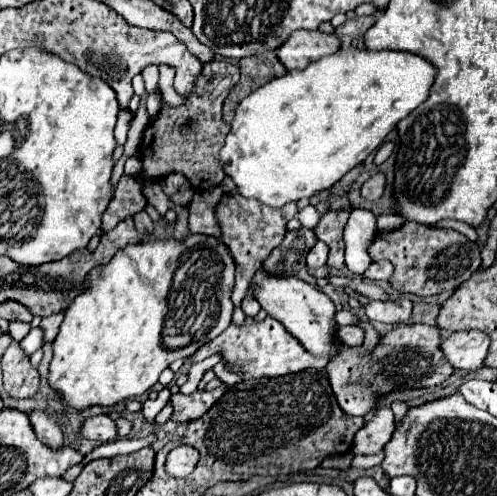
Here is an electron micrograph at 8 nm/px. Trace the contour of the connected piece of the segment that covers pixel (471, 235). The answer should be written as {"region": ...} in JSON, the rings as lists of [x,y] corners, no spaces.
{"region":[[[442,221],[442,223],[436,223],[436,225],[432,225],[432,227],[434,227],[434,229],[444,229],[444,227],[450,227],[450,229],[456,229],[456,231],[464,233],[468,239],[476,241],[476,231],[474,231],[470,225],[460,223],[460,221]]]}

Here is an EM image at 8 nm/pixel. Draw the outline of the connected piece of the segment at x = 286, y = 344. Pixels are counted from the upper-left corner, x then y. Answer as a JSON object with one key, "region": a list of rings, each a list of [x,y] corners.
{"region":[[[266,317],[262,323],[252,323],[252,325],[234,325],[230,323],[230,327],[218,335],[216,339],[212,339],[210,343],[202,345],[192,359],[194,361],[202,361],[214,353],[222,353],[222,357],[226,359],[226,363],[236,363],[242,367],[244,371],[244,379],[260,379],[260,377],[280,377],[280,375],[290,375],[290,373],[298,373],[302,369],[314,367],[314,369],[322,369],[326,367],[328,359],[326,357],[314,357],[310,353],[306,353],[306,349],[298,343],[298,339],[294,339],[284,327],[282,323],[278,323],[272,317]]]}

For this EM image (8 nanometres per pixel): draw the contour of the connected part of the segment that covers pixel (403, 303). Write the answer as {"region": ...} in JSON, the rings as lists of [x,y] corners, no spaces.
{"region":[[[396,299],[396,301],[370,301],[366,305],[368,319],[382,321],[382,323],[404,323],[412,313],[412,301]]]}

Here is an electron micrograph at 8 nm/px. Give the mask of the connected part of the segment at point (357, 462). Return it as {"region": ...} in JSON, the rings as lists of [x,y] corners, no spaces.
{"region":[[[382,451],[376,453],[376,455],[356,455],[356,457],[352,459],[352,467],[358,467],[358,469],[370,469],[370,467],[380,465],[382,459],[384,459]]]}

